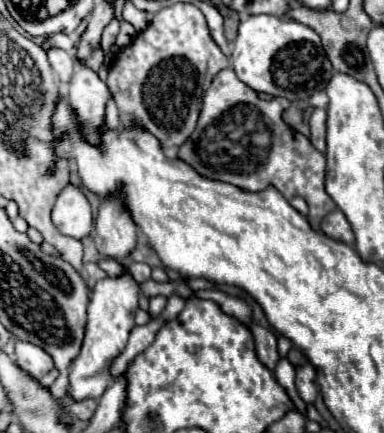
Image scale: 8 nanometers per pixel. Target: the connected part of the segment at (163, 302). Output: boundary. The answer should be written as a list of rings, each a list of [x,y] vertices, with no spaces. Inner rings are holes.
[[[153,296],[151,302],[149,302],[149,310],[147,312],[155,320],[165,310],[165,306],[167,306],[167,298],[165,296]]]

